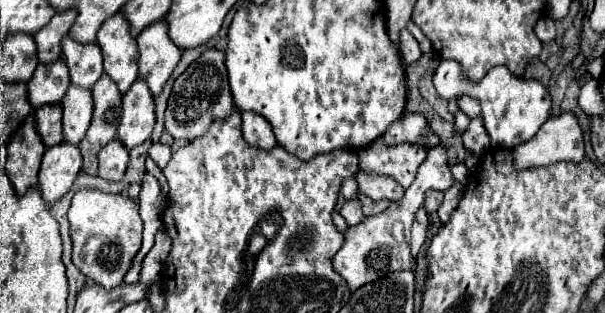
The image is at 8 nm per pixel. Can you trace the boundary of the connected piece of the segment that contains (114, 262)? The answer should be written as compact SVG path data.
M83 188L73 196L69 222L73 238L73 264L105 290L119 286L141 248L143 220L139 216L139 204L123 194Z

